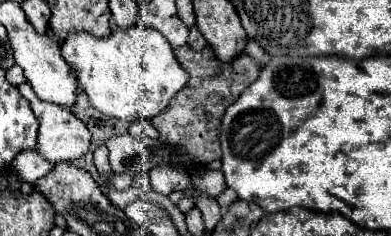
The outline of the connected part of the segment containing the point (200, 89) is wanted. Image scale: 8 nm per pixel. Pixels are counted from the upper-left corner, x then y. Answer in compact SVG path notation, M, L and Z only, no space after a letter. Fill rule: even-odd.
M188 43L182 47L174 47L174 55L184 71L190 75L188 83L170 99L164 111L160 111L152 125L160 131L160 139L164 143L172 143L178 151L186 151L190 163L210 163L220 159L220 121L228 105L232 105L240 93L258 77L262 65L250 59L246 53L238 55L232 63L222 63L212 47L204 47L202 51L194 51Z

